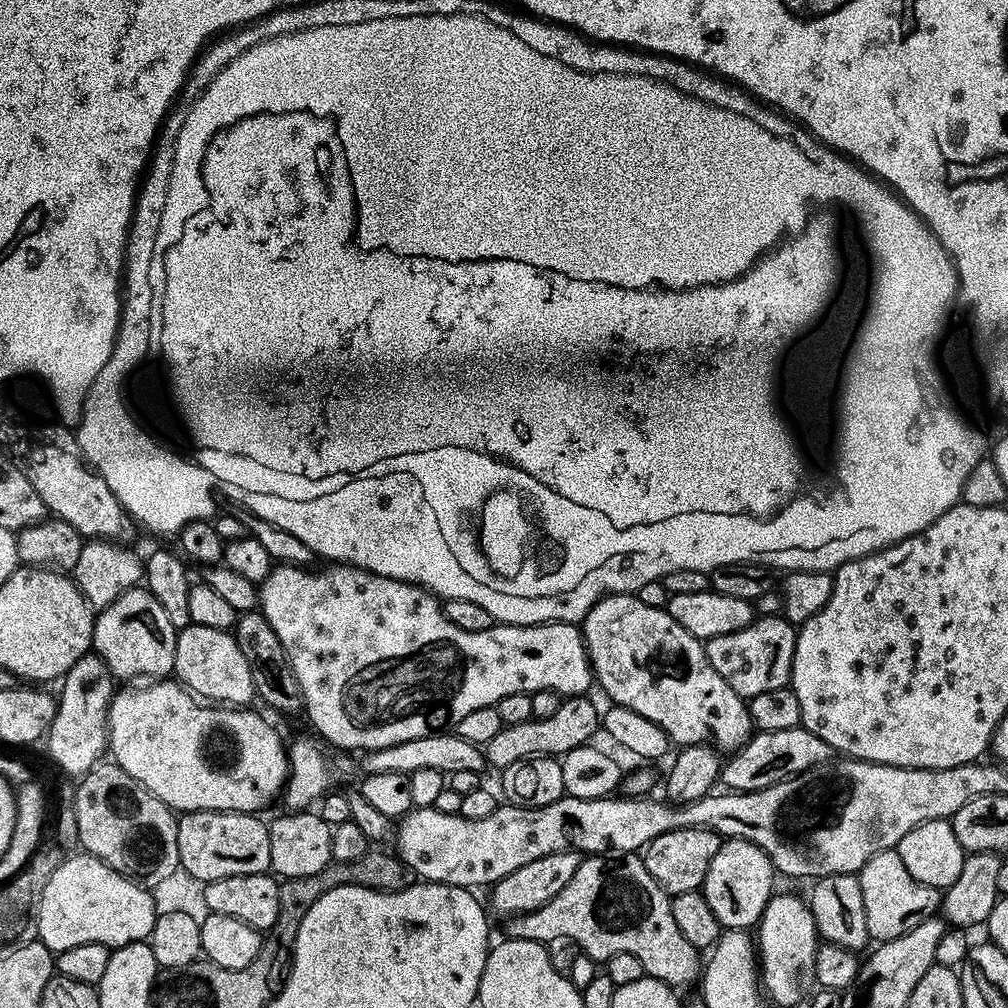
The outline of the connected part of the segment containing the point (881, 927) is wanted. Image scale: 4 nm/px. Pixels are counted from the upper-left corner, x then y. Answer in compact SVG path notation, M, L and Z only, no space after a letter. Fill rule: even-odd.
M894 850L874 854L858 873L862 886L862 906L866 906L866 926L873 941L893 940L937 915L942 908L941 889L918 882L902 866L902 858Z

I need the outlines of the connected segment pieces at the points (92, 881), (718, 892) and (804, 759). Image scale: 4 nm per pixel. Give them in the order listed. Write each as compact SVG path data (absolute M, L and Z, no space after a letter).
M87 854L79 855L62 861L53 870L52 877L45 882L44 893L39 893L38 907L34 912L35 935L53 954L70 950L70 946L83 944L106 944L115 949L123 944L147 941L157 918L151 891L135 880L127 880L125 876L106 866L106 862Z
M728 838L721 843L718 854L714 854L714 862L710 862L710 870L706 870L706 878L702 891L706 902L710 902L710 910L714 910L714 918L718 918L721 929L748 930L759 925L760 915L766 910L769 900L774 895L778 873L772 867L772 860L756 844L749 840Z
M803 726L790 730L774 730L773 732L757 731L749 737L743 748L729 755L720 769L719 783L732 792L757 792L763 788L774 786L780 780L796 776L800 772L810 770L819 764L826 764L833 759L832 747L818 734L806 730Z

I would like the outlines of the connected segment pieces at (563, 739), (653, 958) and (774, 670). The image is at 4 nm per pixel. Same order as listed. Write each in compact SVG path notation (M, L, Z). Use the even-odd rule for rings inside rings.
M587 695L569 696L561 699L558 711L550 714L550 718L527 720L517 724L505 724L494 738L486 745L486 760L496 770L503 770L506 766L514 766L514 762L525 760L531 756L563 757L565 752L574 750L578 746L589 743L592 735L602 728L602 712L588 701Z
M592 854L581 859L574 878L570 878L570 882L562 886L550 902L533 912L513 915L507 921L507 935L514 940L535 940L545 946L551 945L551 940L573 940L590 959L600 962L608 961L614 954L634 954L634 958L642 958L644 975L658 978L680 990L683 984L692 984L695 980L697 983L701 979L702 956L694 946L690 946L690 942L686 942L686 938L682 938L682 930L678 930L674 914L670 914L671 905L669 893L652 877L650 870L646 870L639 855Z
M783 615L760 616L753 619L750 626L738 630L734 634L722 634L718 638L710 638L704 644L704 652L708 656L710 666L722 674L722 678L740 696L751 698L754 694L763 694L766 690L778 690L789 687L794 662L794 646L796 645L797 629L784 619Z

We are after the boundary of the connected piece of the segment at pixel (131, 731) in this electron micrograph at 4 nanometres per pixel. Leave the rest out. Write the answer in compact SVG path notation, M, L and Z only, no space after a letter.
M160 678L155 682L148 682L145 688L132 689L132 686L124 688L115 693L111 703L108 705L108 748L111 759L130 778L134 778L146 790L150 790L162 802L166 802L169 808L177 813L185 812L246 812L249 814L259 813L259 808L264 808L272 799L281 795L282 789L288 779L288 753L285 741L280 741L280 736L248 706L217 706L212 702L201 702L186 687L172 678Z

